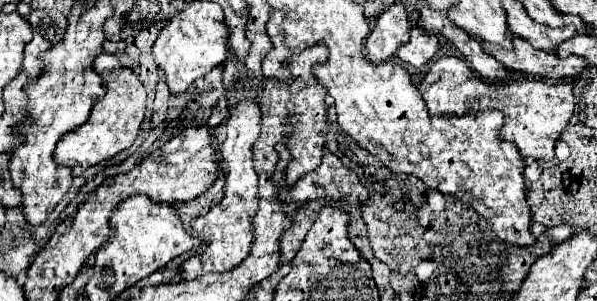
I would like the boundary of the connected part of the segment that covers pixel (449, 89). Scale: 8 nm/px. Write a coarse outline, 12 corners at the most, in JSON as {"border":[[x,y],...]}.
{"border":[[463,59],[419,87],[433,115],[495,107],[523,157],[553,159],[573,85],[483,81]]}

